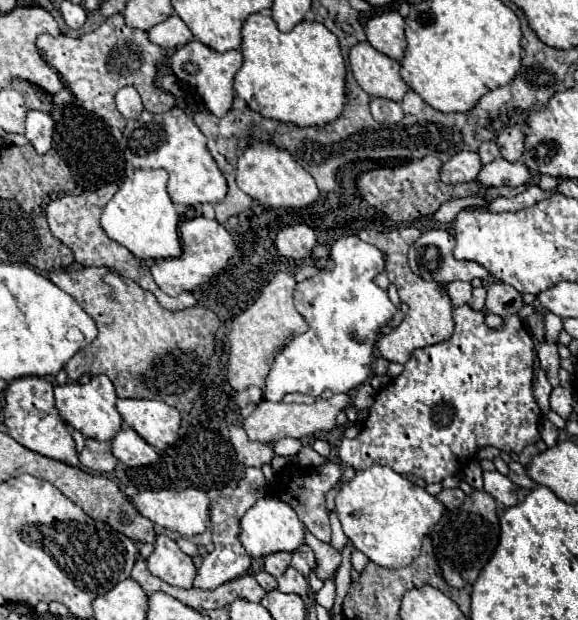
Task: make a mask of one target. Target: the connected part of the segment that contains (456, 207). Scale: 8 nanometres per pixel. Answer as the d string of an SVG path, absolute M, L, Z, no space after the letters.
M482 195L462 199L453 199L441 205L440 208L433 214L433 218L442 223L451 223L456 218L457 214L464 208L470 205L486 204L487 201Z

